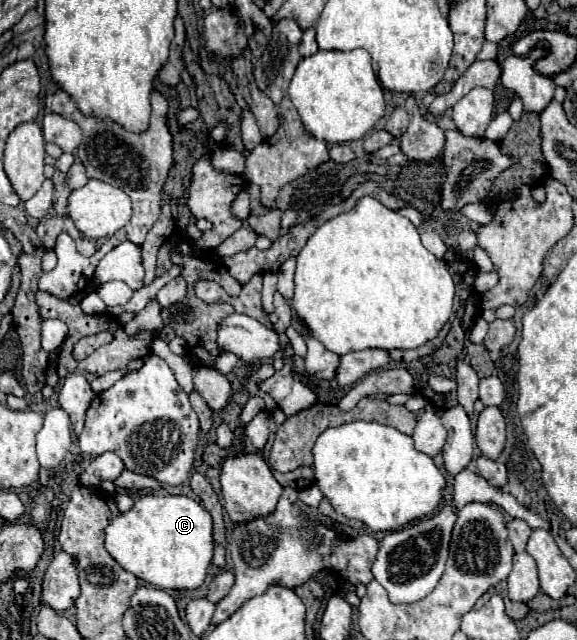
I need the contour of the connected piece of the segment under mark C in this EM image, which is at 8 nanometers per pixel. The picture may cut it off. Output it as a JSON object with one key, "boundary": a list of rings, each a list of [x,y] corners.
{"boundary":[[[145,495],[127,513],[111,519],[105,531],[107,553],[137,579],[159,589],[197,589],[213,557],[211,515],[185,495]]]}

